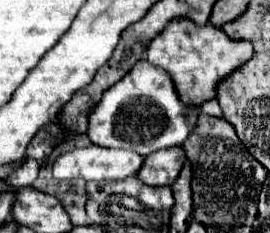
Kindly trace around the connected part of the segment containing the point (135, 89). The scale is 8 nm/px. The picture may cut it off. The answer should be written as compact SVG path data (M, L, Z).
M138 59L134 69L102 95L98 109L90 113L86 133L94 145L130 149L148 157L154 151L182 145L192 133L196 117L198 109L182 105L178 91L174 91L174 81L170 81L170 73L150 65L146 59Z

